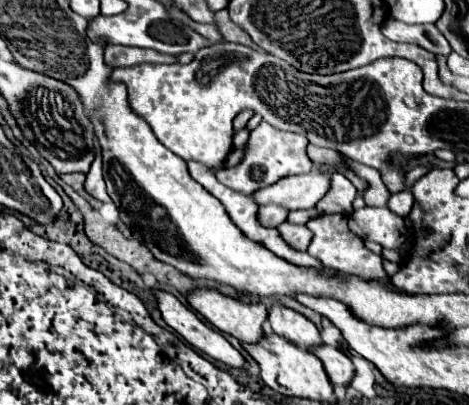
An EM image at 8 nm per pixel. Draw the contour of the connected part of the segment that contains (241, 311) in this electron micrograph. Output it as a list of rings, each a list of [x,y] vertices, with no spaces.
[[[197,288],[185,294],[185,300],[189,302],[189,306],[203,314],[217,330],[227,332],[231,336],[235,336],[239,342],[257,342],[263,336],[263,322],[267,320],[267,308],[261,302],[243,302],[231,296],[221,294],[219,290],[211,290],[211,288]]]

